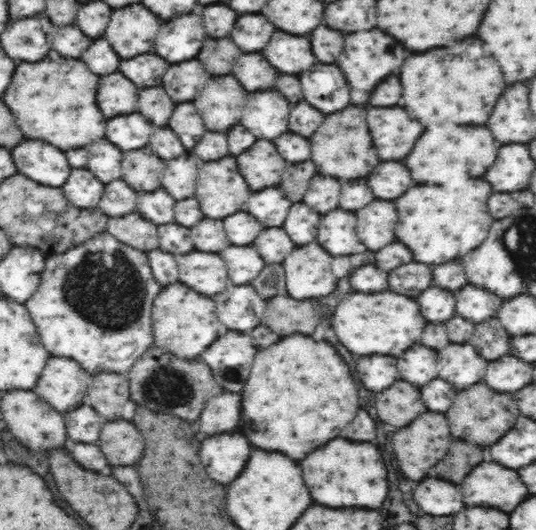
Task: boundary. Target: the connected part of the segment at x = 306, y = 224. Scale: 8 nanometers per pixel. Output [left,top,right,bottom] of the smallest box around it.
[283,204,321,246]

